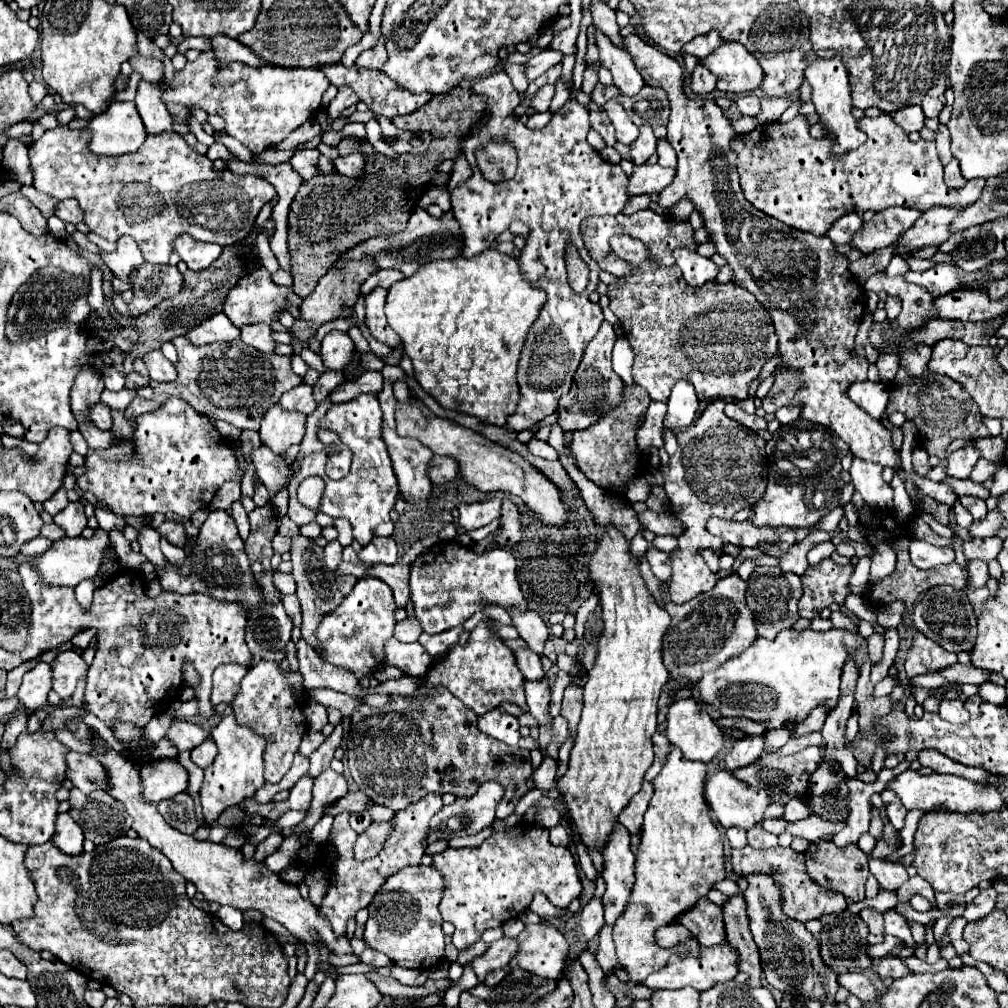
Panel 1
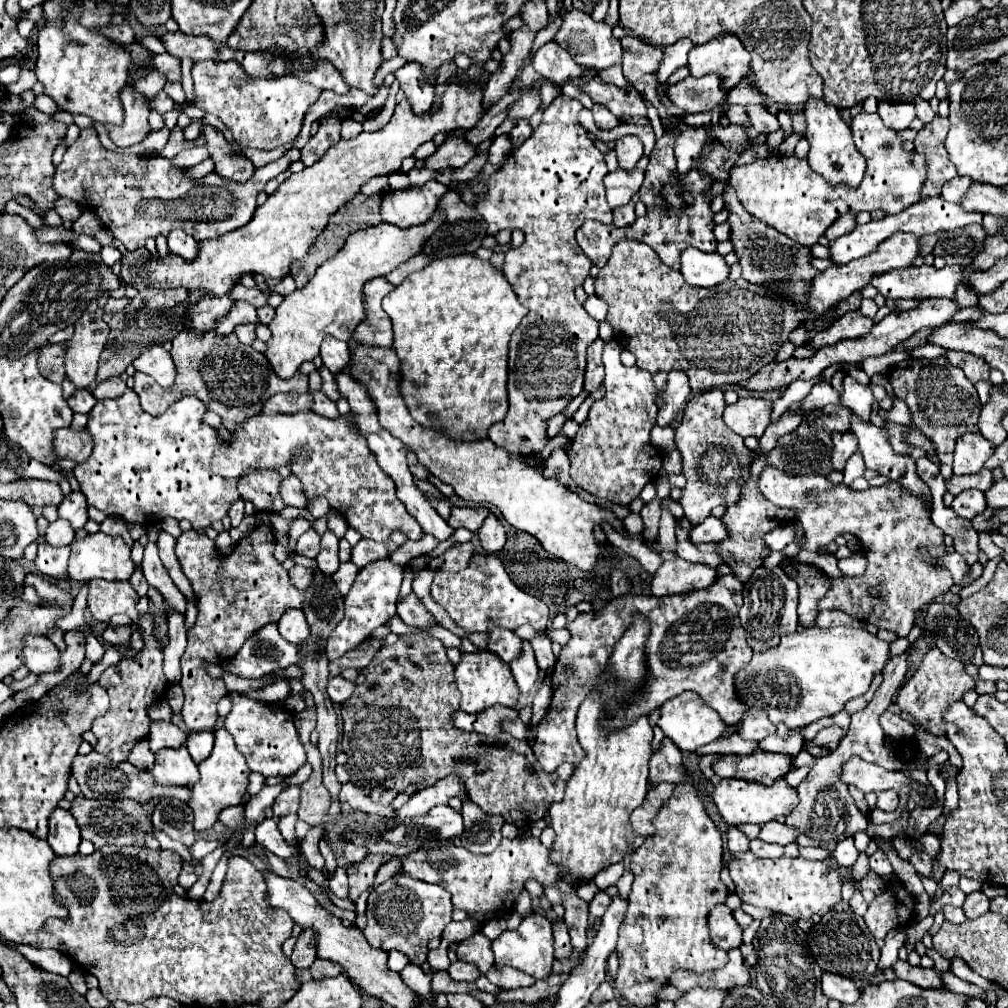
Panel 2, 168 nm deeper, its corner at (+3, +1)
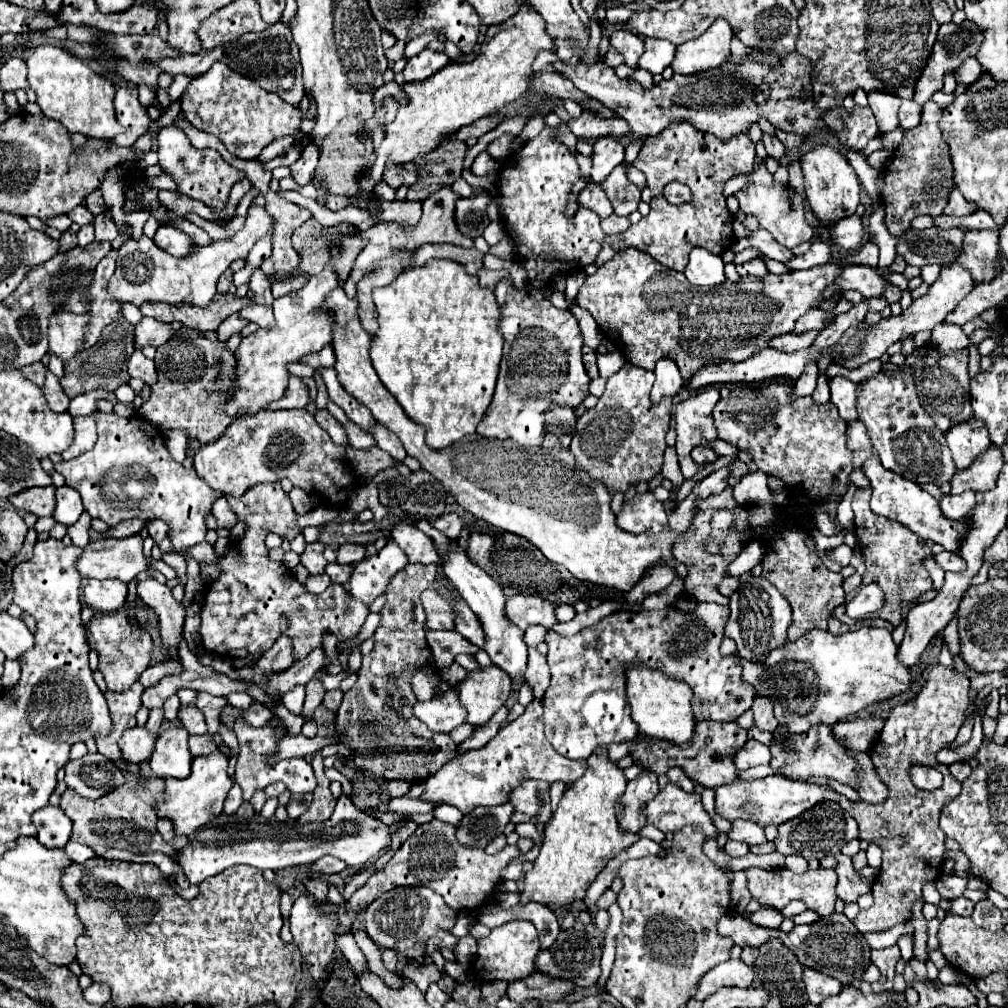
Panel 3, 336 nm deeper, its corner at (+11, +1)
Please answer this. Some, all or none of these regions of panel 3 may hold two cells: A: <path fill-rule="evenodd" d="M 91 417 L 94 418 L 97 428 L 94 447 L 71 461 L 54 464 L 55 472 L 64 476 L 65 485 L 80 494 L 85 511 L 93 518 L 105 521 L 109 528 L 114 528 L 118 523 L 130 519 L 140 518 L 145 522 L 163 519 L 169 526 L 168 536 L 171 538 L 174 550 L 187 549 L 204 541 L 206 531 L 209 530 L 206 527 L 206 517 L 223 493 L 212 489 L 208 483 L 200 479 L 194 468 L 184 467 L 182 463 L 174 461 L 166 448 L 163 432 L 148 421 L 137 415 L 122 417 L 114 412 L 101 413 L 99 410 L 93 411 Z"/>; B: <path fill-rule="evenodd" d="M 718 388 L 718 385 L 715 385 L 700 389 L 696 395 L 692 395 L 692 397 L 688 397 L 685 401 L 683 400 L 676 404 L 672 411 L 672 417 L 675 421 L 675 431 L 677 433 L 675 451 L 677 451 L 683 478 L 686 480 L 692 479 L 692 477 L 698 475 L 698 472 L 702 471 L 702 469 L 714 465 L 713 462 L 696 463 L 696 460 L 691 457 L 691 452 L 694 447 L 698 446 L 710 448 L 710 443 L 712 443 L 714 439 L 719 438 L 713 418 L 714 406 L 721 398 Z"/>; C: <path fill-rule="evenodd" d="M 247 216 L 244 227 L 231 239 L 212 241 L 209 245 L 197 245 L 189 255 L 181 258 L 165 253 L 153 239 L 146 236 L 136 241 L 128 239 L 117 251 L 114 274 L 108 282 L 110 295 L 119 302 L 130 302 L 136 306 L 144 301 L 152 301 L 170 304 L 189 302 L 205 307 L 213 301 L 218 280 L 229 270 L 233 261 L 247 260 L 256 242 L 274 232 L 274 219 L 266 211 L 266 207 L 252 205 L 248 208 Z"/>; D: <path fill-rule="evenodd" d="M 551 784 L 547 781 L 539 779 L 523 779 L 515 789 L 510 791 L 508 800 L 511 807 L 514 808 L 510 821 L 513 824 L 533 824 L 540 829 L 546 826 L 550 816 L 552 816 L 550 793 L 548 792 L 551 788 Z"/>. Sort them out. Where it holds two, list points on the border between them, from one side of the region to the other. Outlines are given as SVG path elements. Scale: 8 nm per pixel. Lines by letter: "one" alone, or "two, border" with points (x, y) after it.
A: one
B: one
C: one
D: one

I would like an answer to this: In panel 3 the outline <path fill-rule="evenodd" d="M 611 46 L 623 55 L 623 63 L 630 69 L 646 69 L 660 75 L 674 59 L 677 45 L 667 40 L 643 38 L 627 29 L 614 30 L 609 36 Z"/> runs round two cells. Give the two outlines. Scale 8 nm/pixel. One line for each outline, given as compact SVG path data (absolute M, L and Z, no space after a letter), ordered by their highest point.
M627 29L614 30L609 36L611 46L623 55L623 63L630 69L638 69L638 60L645 51L645 38Z
M645 38L645 51L638 60L638 67L653 75L660 75L674 59L677 45L667 40Z

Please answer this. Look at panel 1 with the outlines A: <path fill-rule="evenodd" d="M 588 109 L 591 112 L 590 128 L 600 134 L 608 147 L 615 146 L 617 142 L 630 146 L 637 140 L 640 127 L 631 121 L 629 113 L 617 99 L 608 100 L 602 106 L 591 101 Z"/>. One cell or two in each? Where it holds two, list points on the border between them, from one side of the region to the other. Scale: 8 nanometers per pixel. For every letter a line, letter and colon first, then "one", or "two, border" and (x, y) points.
A: two, border (602, 106), (602, 110), (614, 128), (617, 141)

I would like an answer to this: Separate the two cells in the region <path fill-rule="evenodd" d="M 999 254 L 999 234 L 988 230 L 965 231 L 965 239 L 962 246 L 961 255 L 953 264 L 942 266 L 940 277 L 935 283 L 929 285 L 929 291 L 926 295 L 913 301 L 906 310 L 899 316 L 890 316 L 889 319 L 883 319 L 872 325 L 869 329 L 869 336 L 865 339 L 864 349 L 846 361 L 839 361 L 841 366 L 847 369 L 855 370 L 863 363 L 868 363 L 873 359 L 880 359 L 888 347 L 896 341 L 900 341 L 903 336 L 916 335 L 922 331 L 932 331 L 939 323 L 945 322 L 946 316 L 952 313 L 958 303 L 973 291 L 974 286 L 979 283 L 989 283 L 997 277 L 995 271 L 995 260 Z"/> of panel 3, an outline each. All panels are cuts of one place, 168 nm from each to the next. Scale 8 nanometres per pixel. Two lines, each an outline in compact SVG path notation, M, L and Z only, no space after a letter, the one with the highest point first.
M988 230L965 231L961 255L955 263L966 267L975 285L989 283L997 277L995 260L999 254L999 234Z
M955 262L948 266L942 266L939 274L940 277L936 279L935 283L929 285L929 291L926 292L926 295L913 301L912 305L902 311L901 315L890 316L889 319L882 318L879 323L872 325L869 329L869 336L865 339L864 349L861 349L860 353L856 354L856 357L851 357L846 361L839 361L839 364L849 370L855 370L863 363L868 363L873 359L880 359L886 353L888 347L892 343L900 341L903 336L913 336L922 331L932 331L939 323L945 322L946 316L956 309L958 303L962 302L962 299L969 295L970 291L973 291L975 281L966 267Z

